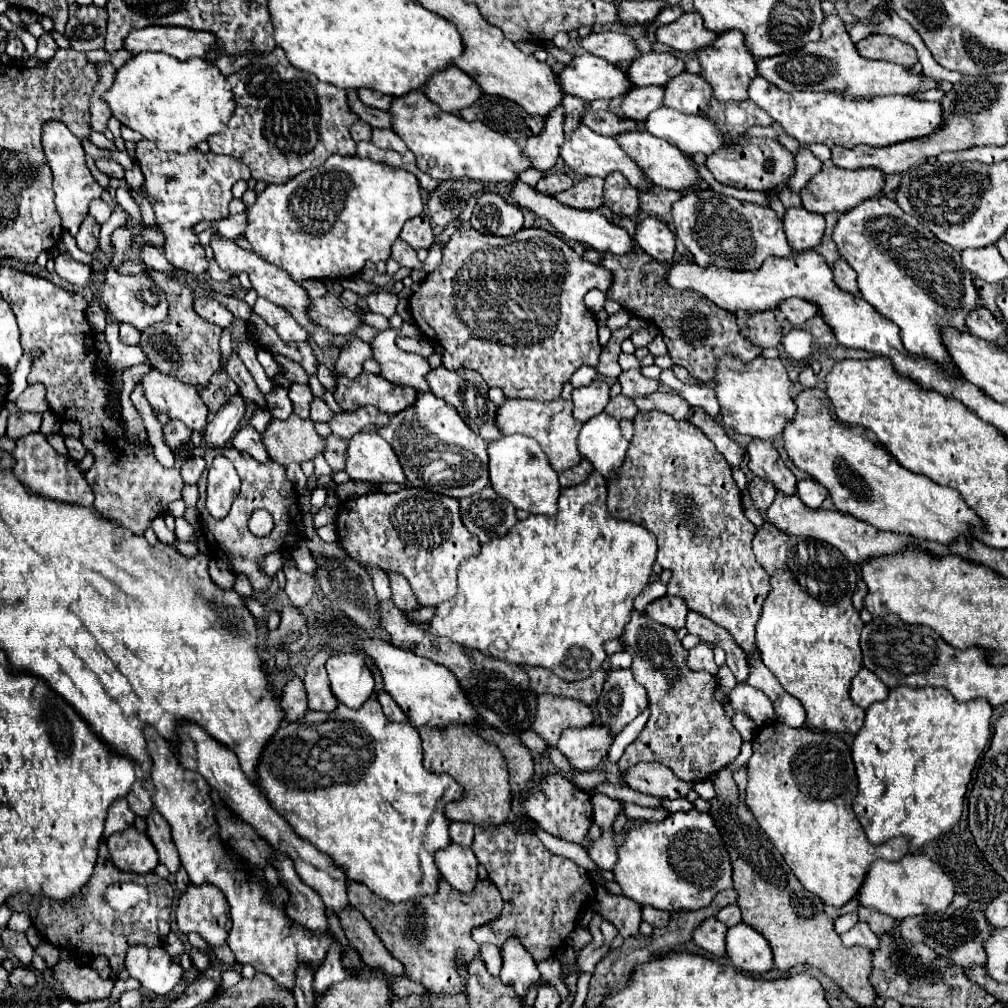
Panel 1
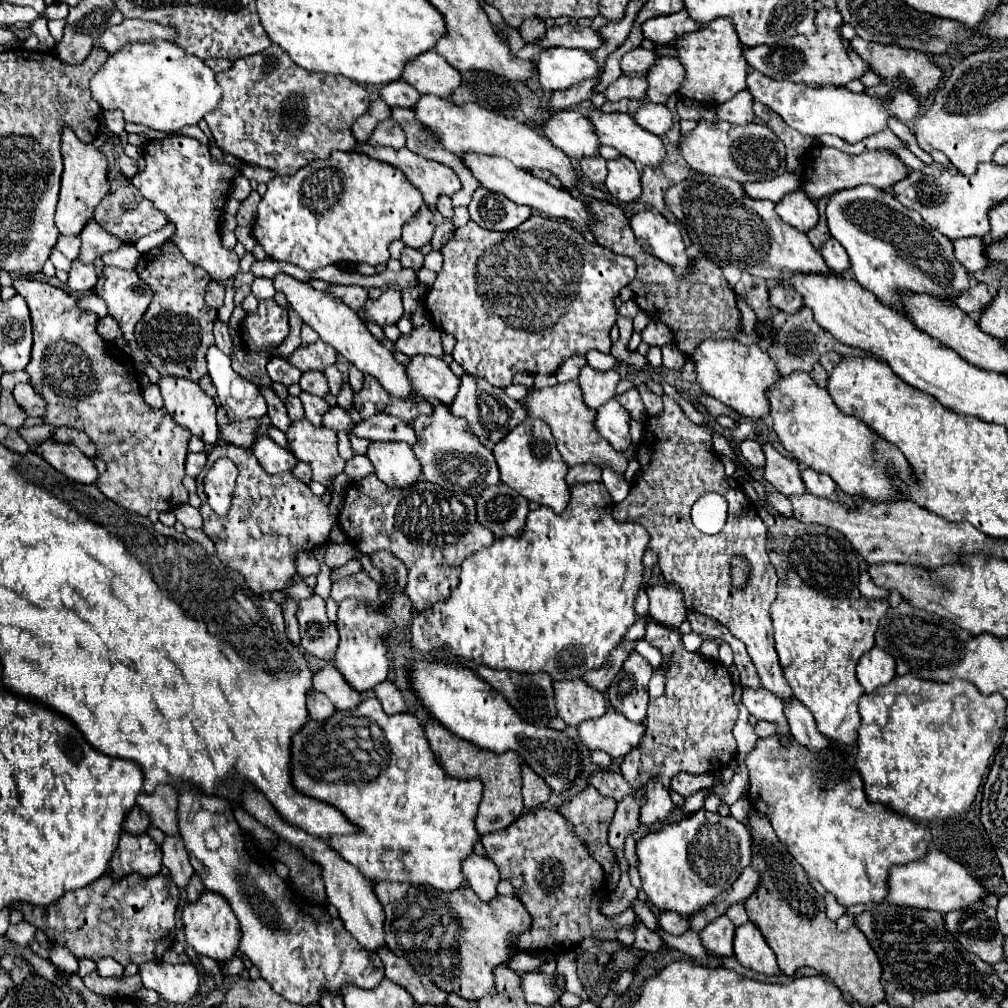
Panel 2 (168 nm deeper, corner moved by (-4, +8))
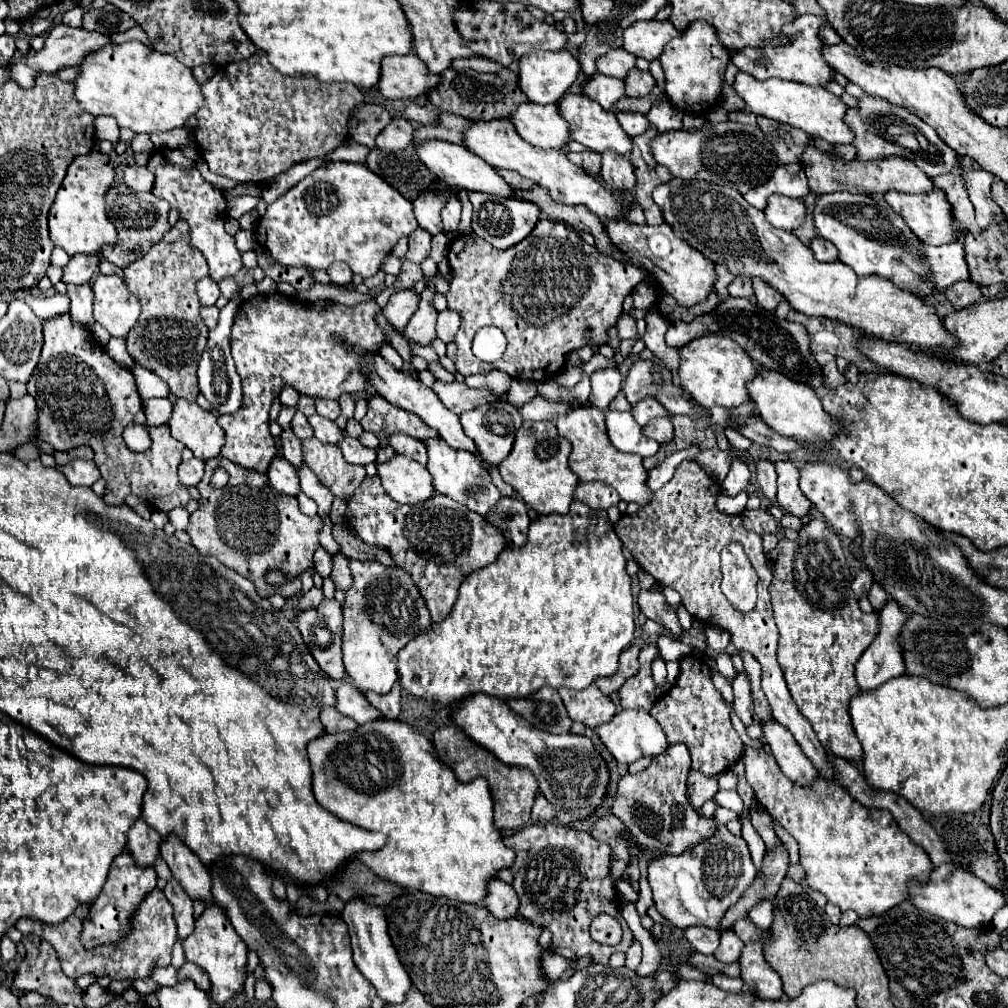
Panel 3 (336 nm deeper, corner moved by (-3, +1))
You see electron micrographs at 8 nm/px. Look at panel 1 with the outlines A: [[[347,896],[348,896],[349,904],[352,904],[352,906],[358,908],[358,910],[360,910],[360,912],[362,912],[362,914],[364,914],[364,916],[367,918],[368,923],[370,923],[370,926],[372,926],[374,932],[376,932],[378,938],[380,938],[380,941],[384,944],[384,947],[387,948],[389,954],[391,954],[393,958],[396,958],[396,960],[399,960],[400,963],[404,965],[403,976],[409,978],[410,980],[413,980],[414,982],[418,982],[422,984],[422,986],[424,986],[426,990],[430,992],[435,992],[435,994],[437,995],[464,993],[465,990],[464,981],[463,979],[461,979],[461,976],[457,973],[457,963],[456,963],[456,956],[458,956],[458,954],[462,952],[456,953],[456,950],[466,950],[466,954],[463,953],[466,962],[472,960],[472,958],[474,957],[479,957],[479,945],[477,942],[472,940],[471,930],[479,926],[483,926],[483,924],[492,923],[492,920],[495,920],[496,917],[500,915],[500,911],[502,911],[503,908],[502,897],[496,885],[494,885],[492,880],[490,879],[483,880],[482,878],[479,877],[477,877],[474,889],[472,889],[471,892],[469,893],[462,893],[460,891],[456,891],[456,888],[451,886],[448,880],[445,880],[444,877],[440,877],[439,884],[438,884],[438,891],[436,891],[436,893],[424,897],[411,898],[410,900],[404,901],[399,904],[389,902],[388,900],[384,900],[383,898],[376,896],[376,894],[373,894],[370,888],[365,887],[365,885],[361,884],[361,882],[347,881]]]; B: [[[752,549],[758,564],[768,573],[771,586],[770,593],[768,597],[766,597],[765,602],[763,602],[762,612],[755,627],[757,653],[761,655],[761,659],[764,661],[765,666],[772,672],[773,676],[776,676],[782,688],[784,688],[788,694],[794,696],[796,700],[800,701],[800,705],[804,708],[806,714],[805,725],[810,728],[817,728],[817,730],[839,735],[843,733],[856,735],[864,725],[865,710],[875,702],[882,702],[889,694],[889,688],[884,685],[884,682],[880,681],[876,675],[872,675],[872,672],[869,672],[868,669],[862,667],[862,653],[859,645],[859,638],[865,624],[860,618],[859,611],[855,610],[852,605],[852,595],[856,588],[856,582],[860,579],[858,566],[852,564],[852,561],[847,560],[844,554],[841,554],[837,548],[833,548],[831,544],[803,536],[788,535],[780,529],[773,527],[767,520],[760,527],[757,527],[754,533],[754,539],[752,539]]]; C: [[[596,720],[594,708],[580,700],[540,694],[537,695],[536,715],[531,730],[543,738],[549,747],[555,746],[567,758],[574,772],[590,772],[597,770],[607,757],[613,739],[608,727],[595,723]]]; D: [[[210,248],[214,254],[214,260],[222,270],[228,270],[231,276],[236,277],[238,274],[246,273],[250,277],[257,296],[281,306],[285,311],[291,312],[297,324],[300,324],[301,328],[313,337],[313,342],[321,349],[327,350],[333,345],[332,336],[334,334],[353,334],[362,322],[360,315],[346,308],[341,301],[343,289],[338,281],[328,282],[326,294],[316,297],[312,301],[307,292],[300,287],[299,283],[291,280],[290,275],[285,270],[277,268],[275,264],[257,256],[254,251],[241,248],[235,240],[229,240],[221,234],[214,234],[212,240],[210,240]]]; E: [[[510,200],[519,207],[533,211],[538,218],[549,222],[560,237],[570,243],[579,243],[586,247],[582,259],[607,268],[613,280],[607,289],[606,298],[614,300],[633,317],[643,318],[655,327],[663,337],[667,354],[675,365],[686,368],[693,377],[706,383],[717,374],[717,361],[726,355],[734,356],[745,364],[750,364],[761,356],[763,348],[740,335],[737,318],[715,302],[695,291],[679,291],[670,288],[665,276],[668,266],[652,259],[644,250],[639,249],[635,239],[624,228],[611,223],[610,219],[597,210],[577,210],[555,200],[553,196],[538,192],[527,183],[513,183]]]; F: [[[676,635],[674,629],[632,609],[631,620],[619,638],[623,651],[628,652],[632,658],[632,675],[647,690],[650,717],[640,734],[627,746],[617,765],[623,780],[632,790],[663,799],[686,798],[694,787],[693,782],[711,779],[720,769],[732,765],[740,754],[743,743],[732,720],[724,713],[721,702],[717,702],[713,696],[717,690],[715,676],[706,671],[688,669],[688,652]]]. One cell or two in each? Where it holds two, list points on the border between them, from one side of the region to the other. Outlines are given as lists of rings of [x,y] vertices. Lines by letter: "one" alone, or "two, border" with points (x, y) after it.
A: one
B: two, border (861, 666), (850, 682), (848, 694), (864, 711)
C: two, border (595, 723), (581, 728), (566, 728), (559, 735), (555, 745)
D: two, border (313, 301), (309, 305), (308, 310), (310, 318), (333, 334)
E: two, border (586, 247), (599, 251), (610, 251), (618, 256), (638, 248)
F: two, border (622, 775), (634, 763), (643, 761), (659, 762), (680, 779), (692, 783)

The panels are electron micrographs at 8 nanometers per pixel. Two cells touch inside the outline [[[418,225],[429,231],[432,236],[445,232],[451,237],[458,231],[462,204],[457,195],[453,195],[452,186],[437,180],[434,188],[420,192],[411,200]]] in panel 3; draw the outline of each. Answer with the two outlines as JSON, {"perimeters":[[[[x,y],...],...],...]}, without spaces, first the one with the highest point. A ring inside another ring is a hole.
{"perimeters":[[[[437,180],[433,189],[420,192],[419,195],[411,200],[418,225],[422,229],[429,231],[432,236],[444,232],[441,213],[452,195],[452,186]]],[[[457,195],[450,196],[447,204],[443,207],[441,217],[444,226],[445,235],[451,237],[458,231],[458,225],[461,218],[461,201]]]]}

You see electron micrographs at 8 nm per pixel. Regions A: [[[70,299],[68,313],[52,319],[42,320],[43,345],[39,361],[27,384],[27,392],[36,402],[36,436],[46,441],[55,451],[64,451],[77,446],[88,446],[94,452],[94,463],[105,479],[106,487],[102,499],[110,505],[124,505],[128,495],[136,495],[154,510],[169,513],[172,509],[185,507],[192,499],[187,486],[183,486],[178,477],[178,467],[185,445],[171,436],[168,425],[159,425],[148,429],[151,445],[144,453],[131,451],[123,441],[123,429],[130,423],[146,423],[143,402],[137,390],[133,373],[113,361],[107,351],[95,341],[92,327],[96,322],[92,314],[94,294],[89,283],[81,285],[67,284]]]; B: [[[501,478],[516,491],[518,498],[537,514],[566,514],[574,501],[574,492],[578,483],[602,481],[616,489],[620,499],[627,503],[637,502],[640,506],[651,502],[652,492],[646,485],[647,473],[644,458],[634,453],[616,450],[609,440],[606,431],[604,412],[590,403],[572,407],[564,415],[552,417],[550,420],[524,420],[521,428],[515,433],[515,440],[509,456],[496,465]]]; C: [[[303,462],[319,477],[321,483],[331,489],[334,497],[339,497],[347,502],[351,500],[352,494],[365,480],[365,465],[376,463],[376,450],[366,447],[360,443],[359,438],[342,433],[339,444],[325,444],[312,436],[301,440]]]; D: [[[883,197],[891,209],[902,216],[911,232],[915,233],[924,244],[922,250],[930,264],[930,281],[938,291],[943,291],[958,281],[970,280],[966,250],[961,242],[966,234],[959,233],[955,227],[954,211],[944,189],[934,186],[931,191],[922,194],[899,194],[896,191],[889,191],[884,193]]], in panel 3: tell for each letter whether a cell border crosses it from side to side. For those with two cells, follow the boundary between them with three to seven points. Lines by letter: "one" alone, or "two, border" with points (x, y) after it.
A: two, border (69, 312), (76, 324), (91, 330)
B: two, border (550, 420), (556, 430), (571, 446), (567, 463), (570, 470), (580, 481)
C: two, border (338, 444), (337, 446), (342, 455), (349, 462), (363, 466)
D: two, border (960, 241), (945, 242), (938, 245), (924, 244)

